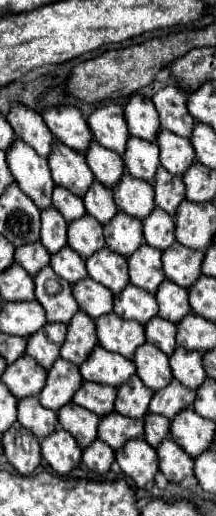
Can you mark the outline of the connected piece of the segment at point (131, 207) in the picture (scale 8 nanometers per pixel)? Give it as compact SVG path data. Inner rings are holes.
M128 173L122 177L120 185L112 193L114 193L116 207L140 221L146 215L150 215L150 211L154 211L156 207L154 205L154 187Z

